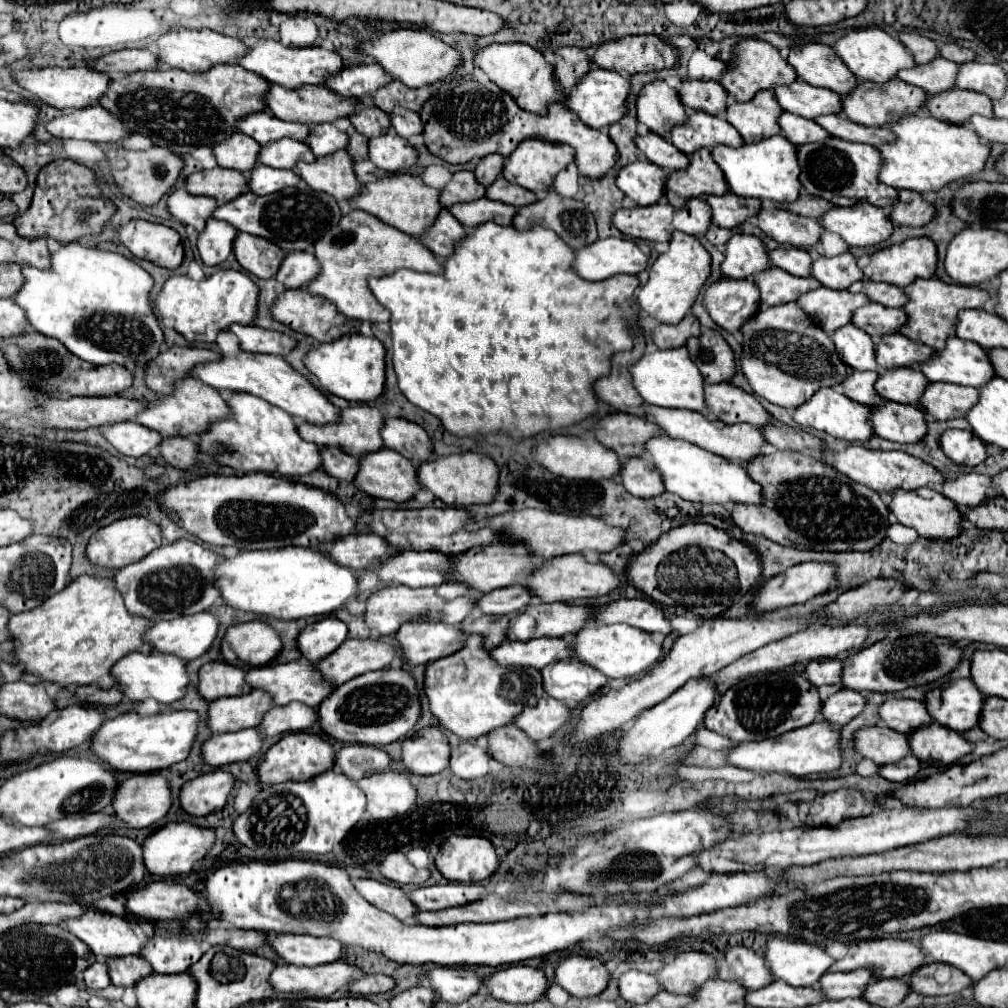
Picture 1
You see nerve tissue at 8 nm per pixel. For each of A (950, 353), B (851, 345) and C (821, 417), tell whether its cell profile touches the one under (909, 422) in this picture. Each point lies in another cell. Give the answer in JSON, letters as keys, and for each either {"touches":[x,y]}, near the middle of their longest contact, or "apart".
{"A":"apart","B":"apart","C":{"touches":[871,422]}}

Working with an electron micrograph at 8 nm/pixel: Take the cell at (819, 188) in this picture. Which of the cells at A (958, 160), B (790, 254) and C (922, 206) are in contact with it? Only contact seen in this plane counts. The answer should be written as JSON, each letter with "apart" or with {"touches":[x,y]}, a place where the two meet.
{"A":{"touches":[880,171]},"B":"apart","C":{"touches":[896,201]}}

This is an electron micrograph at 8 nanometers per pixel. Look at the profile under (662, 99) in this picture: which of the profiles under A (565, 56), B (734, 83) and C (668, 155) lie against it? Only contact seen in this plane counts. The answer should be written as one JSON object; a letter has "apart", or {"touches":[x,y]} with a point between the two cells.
{"A":"apart","B":"apart","C":{"touches":[659,135]}}

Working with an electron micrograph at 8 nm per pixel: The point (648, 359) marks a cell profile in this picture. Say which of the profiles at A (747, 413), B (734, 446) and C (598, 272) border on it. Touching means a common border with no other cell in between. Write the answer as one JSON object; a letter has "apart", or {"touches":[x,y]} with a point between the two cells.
{"A":{"touches":[705,400]},"B":{"touches":[679,408]},"C":"apart"}

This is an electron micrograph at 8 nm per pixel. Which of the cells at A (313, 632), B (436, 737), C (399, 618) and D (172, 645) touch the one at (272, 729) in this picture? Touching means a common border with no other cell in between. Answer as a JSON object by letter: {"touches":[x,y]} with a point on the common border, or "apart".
{"A":"apart","B":"apart","C":"apart","D":"apart"}

